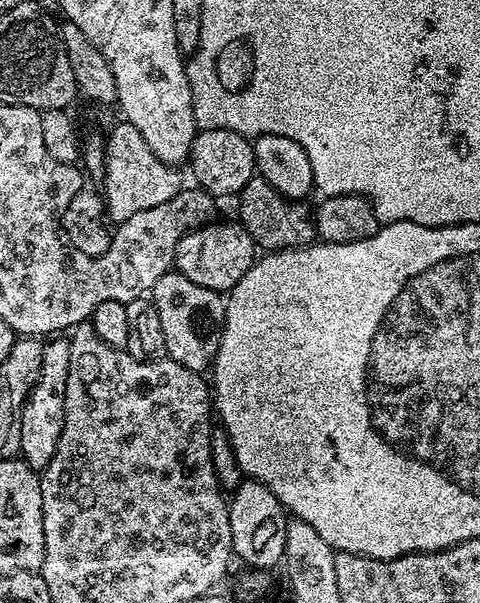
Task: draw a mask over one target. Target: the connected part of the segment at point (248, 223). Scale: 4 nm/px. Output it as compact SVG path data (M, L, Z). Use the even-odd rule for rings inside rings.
M255 174L243 186L236 201L239 222L251 234L254 245L266 253L282 252L284 248L299 248L312 244L318 239L314 213L308 203L289 200L271 182L267 182L260 174Z

